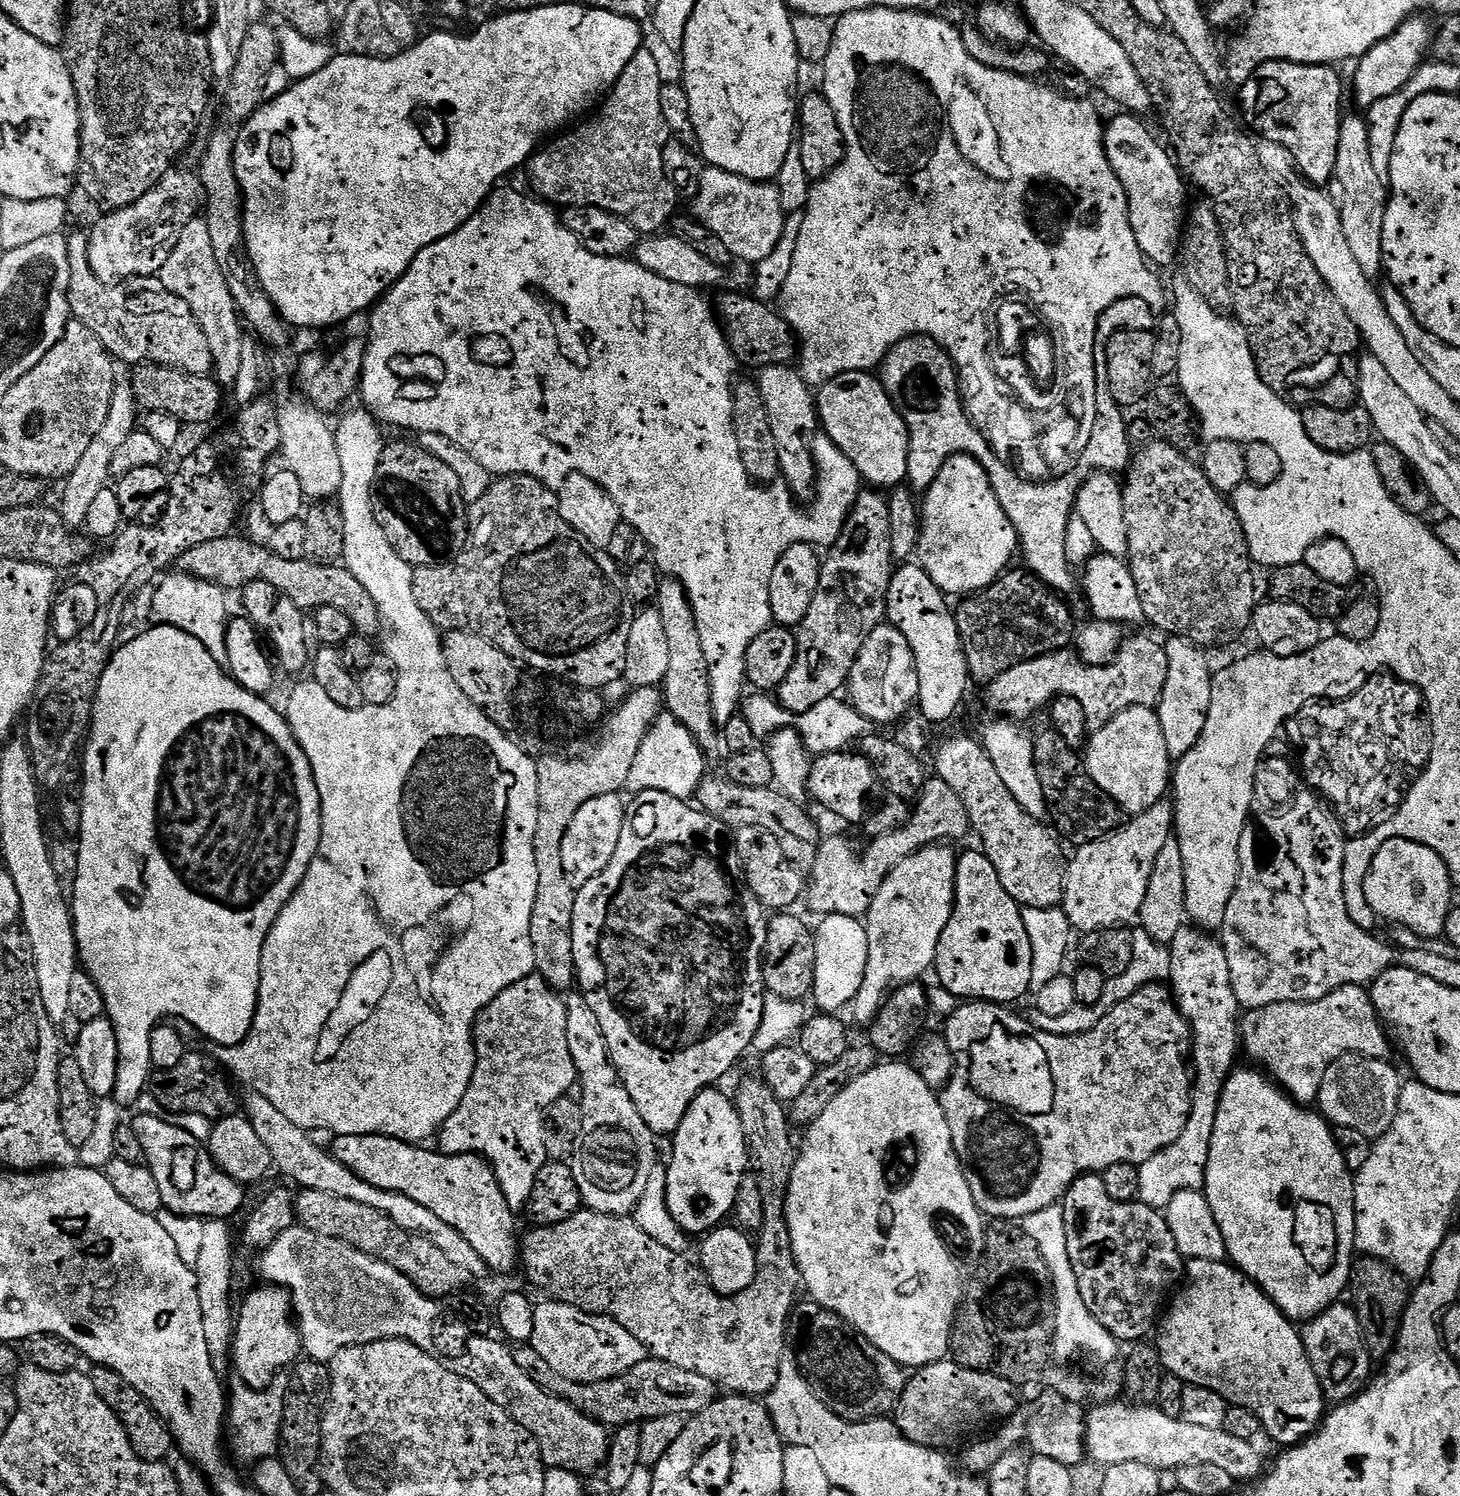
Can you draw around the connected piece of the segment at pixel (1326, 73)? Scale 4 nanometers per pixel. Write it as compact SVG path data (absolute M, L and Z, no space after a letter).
M1270 60L1267 64L1260 65L1259 68L1253 72L1249 80L1244 84L1239 85L1238 92L1240 92L1240 108L1244 111L1243 123L1247 125L1249 129L1257 137L1261 136L1261 141L1278 144L1285 152L1289 153L1291 159L1294 161L1295 167L1300 168L1300 172L1309 180L1312 184L1332 184L1336 175L1336 163L1338 162L1338 134L1340 133L1340 121L1342 119L1342 111L1340 112L1340 103L1344 100L1344 84L1340 81L1340 76L1336 73L1335 67L1326 64L1295 64L1289 60Z

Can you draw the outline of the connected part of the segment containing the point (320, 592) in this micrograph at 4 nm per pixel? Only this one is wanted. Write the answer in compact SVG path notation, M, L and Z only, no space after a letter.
M237 534L214 538L186 550L178 561L178 568L183 575L193 576L202 582L216 584L225 590L239 590L250 582L270 582L283 599L294 602L294 606L305 610L315 610L322 606L334 606L350 618L353 629L361 636L375 637L375 632L382 628L380 611L366 588L362 586L347 567L331 564L318 566L309 560L291 560L278 558L263 543L255 544L252 540L242 540Z

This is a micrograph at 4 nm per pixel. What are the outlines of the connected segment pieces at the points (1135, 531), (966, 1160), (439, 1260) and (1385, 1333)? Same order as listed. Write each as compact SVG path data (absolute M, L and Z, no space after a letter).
M1159 438L1153 439L1153 444L1148 444L1144 449L1137 451L1132 457L1131 464L1126 469L1123 477L1124 505L1126 506L1126 534L1128 535L1128 554L1126 563L1132 572L1134 586L1138 586L1138 598L1142 598L1142 610L1144 619L1150 625L1153 624L1160 632L1169 632L1167 635L1172 638L1188 640L1205 650L1216 648L1219 644L1232 644L1244 631L1252 628L1252 616L1256 613L1258 599L1256 600L1256 576L1252 555L1248 552L1246 534L1242 530L1242 522L1238 518L1235 507L1230 503L1225 493L1219 492L1206 478L1203 467L1196 464L1188 456L1180 453L1181 449L1174 444L1168 444Z
M1157 982L1148 984L1138 990L1126 1002L1118 1002L1094 1030L1081 1036L1055 1036L1049 1032L1038 1030L1031 1019L1012 1012L1011 1007L987 1002L964 1002L957 1006L952 1015L943 1021L942 1033L950 1046L953 1055L953 1074L947 1087L939 1093L938 1099L946 1114L946 1122L950 1126L950 1136L954 1142L954 1150L958 1154L960 1164L964 1167L964 1177L970 1186L970 1194L974 1194L974 1202L984 1215L993 1221L1022 1222L1030 1214L1038 1214L1048 1206L1060 1204L1068 1195L1068 1188L1080 1176L1103 1174L1108 1167L1119 1163L1132 1163L1137 1166L1146 1163L1154 1154L1166 1150L1186 1130L1190 1110L1192 1109L1192 1081L1194 1073L1190 1067L1192 1055L1192 1029L1188 1021L1180 1013L1171 987Z
M309 1188L297 1191L295 1197L296 1223L299 1227L322 1234L322 1238L338 1238L338 1242L346 1242L346 1246L386 1262L386 1266L394 1266L394 1270L398 1270L398 1274L406 1274L406 1278L410 1278L410 1282L414 1282L424 1296L447 1298L465 1291L471 1285L468 1283L473 1283L470 1270L446 1258L446 1254L442 1254L434 1242L402 1230L402 1226L398 1226L386 1214L370 1206L362 1206L362 1202L350 1202L350 1198L338 1198L338 1194L326 1194L323 1190Z
M1371 1258L1355 1261L1350 1281L1350 1303L1356 1309L1358 1322L1362 1322L1362 1334L1373 1357L1391 1357L1396 1342L1400 1339L1400 1327L1404 1325L1404 1311L1408 1309L1409 1299L1409 1281L1394 1265Z

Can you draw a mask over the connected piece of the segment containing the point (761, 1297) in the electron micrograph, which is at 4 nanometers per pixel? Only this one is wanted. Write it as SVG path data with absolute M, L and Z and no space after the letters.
M763 1078L742 1081L740 1089L734 1092L734 1099L736 1101L736 1109L738 1110L738 1118L742 1118L742 1134L746 1134L750 1175L754 1178L754 1182L758 1182L758 1190L762 1194L762 1226L764 1227L758 1233L758 1239L755 1241L756 1251L763 1257L763 1260L757 1266L757 1273L754 1274L753 1282L750 1286L742 1290L741 1293L736 1293L733 1296L720 1296L712 1288L706 1272L699 1263L694 1262L694 1264L691 1264L687 1260L689 1257L685 1253L674 1253L673 1250L666 1249L661 1243L654 1242L642 1230L642 1227L636 1224L635 1219L631 1215L611 1216L610 1214L602 1214L601 1212L581 1210L573 1214L570 1218L566 1218L566 1222L558 1222L555 1226L546 1226L545 1228L539 1226L529 1227L529 1232L525 1236L523 1233L522 1239L519 1241L519 1259L522 1261L522 1270L524 1266L524 1272L528 1275L529 1282L534 1287L541 1288L545 1292L543 1294L545 1297L560 1300L563 1304L569 1304L583 1312L592 1312L596 1316L608 1316L614 1322L618 1322L618 1326L630 1330L630 1334L634 1334L634 1338L638 1338L638 1342L642 1342L645 1353L651 1354L655 1359L661 1360L662 1362L670 1362L670 1366L682 1366L682 1370L691 1370L694 1374L702 1374L702 1378L710 1378L710 1382L714 1382L717 1389L723 1390L725 1393L747 1396L749 1398L764 1398L767 1397L770 1390L774 1390L774 1386L780 1377L780 1369L785 1363L784 1335L788 1332L788 1324L790 1328L790 1317L793 1315L794 1309L798 1304L796 1295L802 1292L800 1267L794 1258L794 1246L790 1242L790 1226L786 1222L786 1196L790 1190L790 1178L794 1174L794 1166L796 1165L798 1155L798 1144L797 1141L796 1144L792 1141L792 1131L794 1131L794 1128L790 1123L790 1112L786 1107L785 1101L776 1097L772 1087Z

